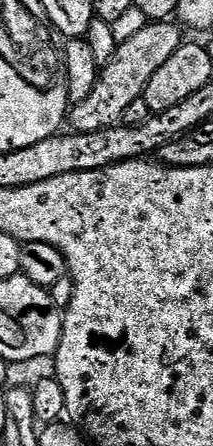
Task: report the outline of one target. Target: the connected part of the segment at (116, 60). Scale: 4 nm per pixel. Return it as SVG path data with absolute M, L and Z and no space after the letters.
M167 19L151 21L137 35L119 43L113 59L109 59L109 63L100 68L99 78L89 99L81 99L70 106L69 125L74 132L101 131L122 122L125 107L142 98L149 79L168 61L169 55L173 55L173 51L184 44L184 30L178 24L171 23Z

